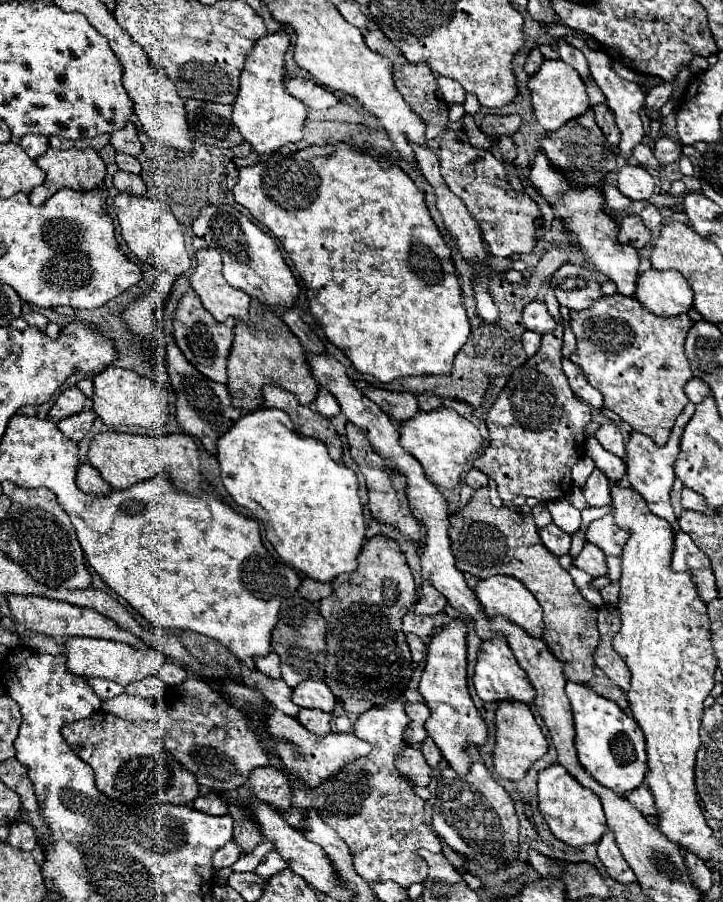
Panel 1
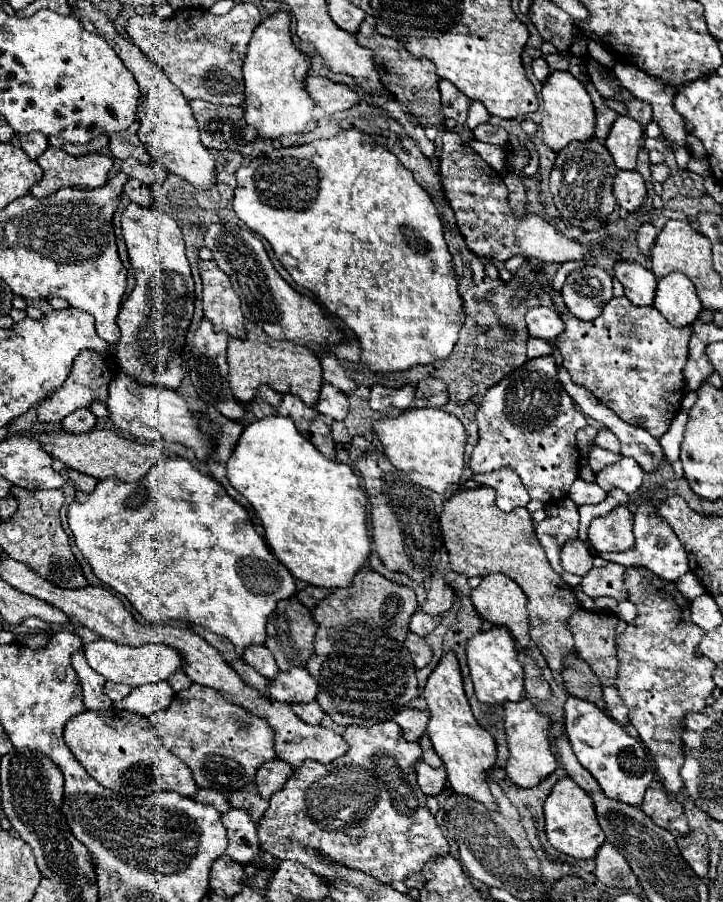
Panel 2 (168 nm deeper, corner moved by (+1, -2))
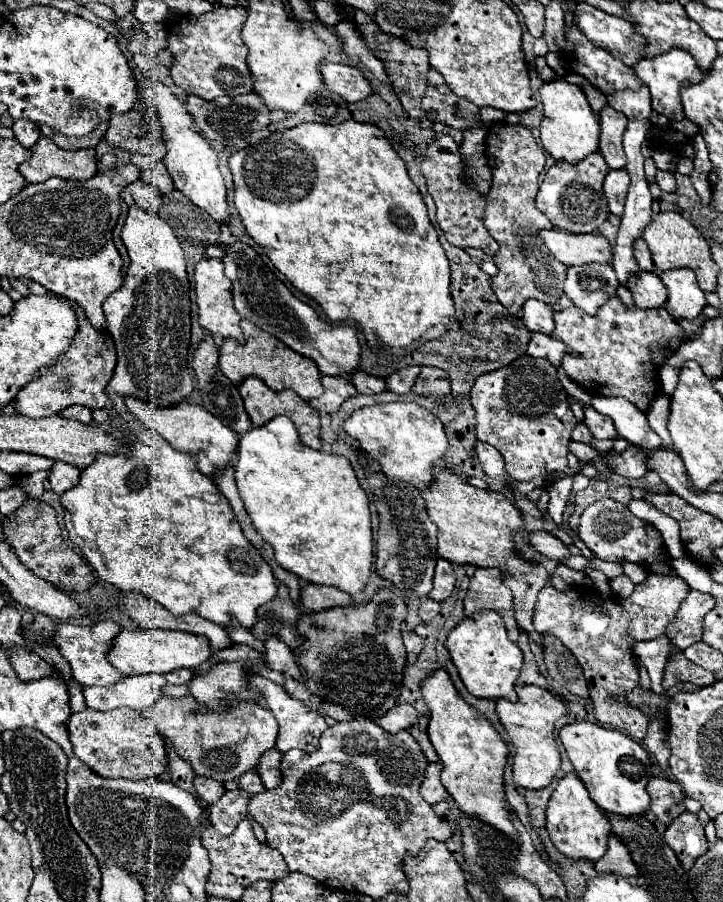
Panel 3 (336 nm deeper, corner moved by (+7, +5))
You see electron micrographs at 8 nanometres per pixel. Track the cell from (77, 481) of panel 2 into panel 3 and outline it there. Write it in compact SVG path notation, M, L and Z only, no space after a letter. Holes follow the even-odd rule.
M54 462L52 470L50 470L50 484L52 484L52 490L58 492L58 494L64 494L66 490L70 490L72 486L76 486L80 482L80 468L72 466L72 464L66 464L66 462Z

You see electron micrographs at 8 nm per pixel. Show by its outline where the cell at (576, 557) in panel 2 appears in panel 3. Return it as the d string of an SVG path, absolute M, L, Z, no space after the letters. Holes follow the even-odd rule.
M546 530L532 532L530 534L530 544L534 544L540 554L544 554L544 556L548 556L552 560L558 560L558 562L562 562L562 560L572 556L568 546L562 540L558 540L554 534L546 532Z

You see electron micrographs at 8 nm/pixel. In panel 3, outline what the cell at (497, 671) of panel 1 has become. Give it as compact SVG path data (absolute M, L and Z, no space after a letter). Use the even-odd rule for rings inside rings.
M478 612L476 616L466 618L456 628L450 630L446 648L460 672L460 678L468 692L478 698L508 698L510 702L516 700L516 680L522 666L522 652L520 648L508 638L504 622L500 620L498 612Z

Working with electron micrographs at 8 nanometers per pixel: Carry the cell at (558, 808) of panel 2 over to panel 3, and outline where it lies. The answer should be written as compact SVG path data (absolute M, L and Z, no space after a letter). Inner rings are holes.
M566 774L556 790L552 792L552 798L546 808L546 830L554 846L568 858L574 860L592 860L596 862L606 852L606 840L610 834L610 824L602 810L594 804L594 800L588 796L586 786L576 774Z

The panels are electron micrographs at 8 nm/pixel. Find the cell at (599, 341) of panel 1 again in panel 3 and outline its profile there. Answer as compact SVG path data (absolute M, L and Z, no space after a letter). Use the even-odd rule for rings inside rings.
M616 294L598 308L596 316L588 316L586 312L580 312L580 308L572 306L556 312L554 322L556 328L552 336L576 352L564 354L562 368L566 374L588 394L622 396L636 404L642 412L650 408L658 392L662 394L652 344L662 344L668 350L674 350L684 338L682 326L664 308L640 310L636 306L626 306Z

